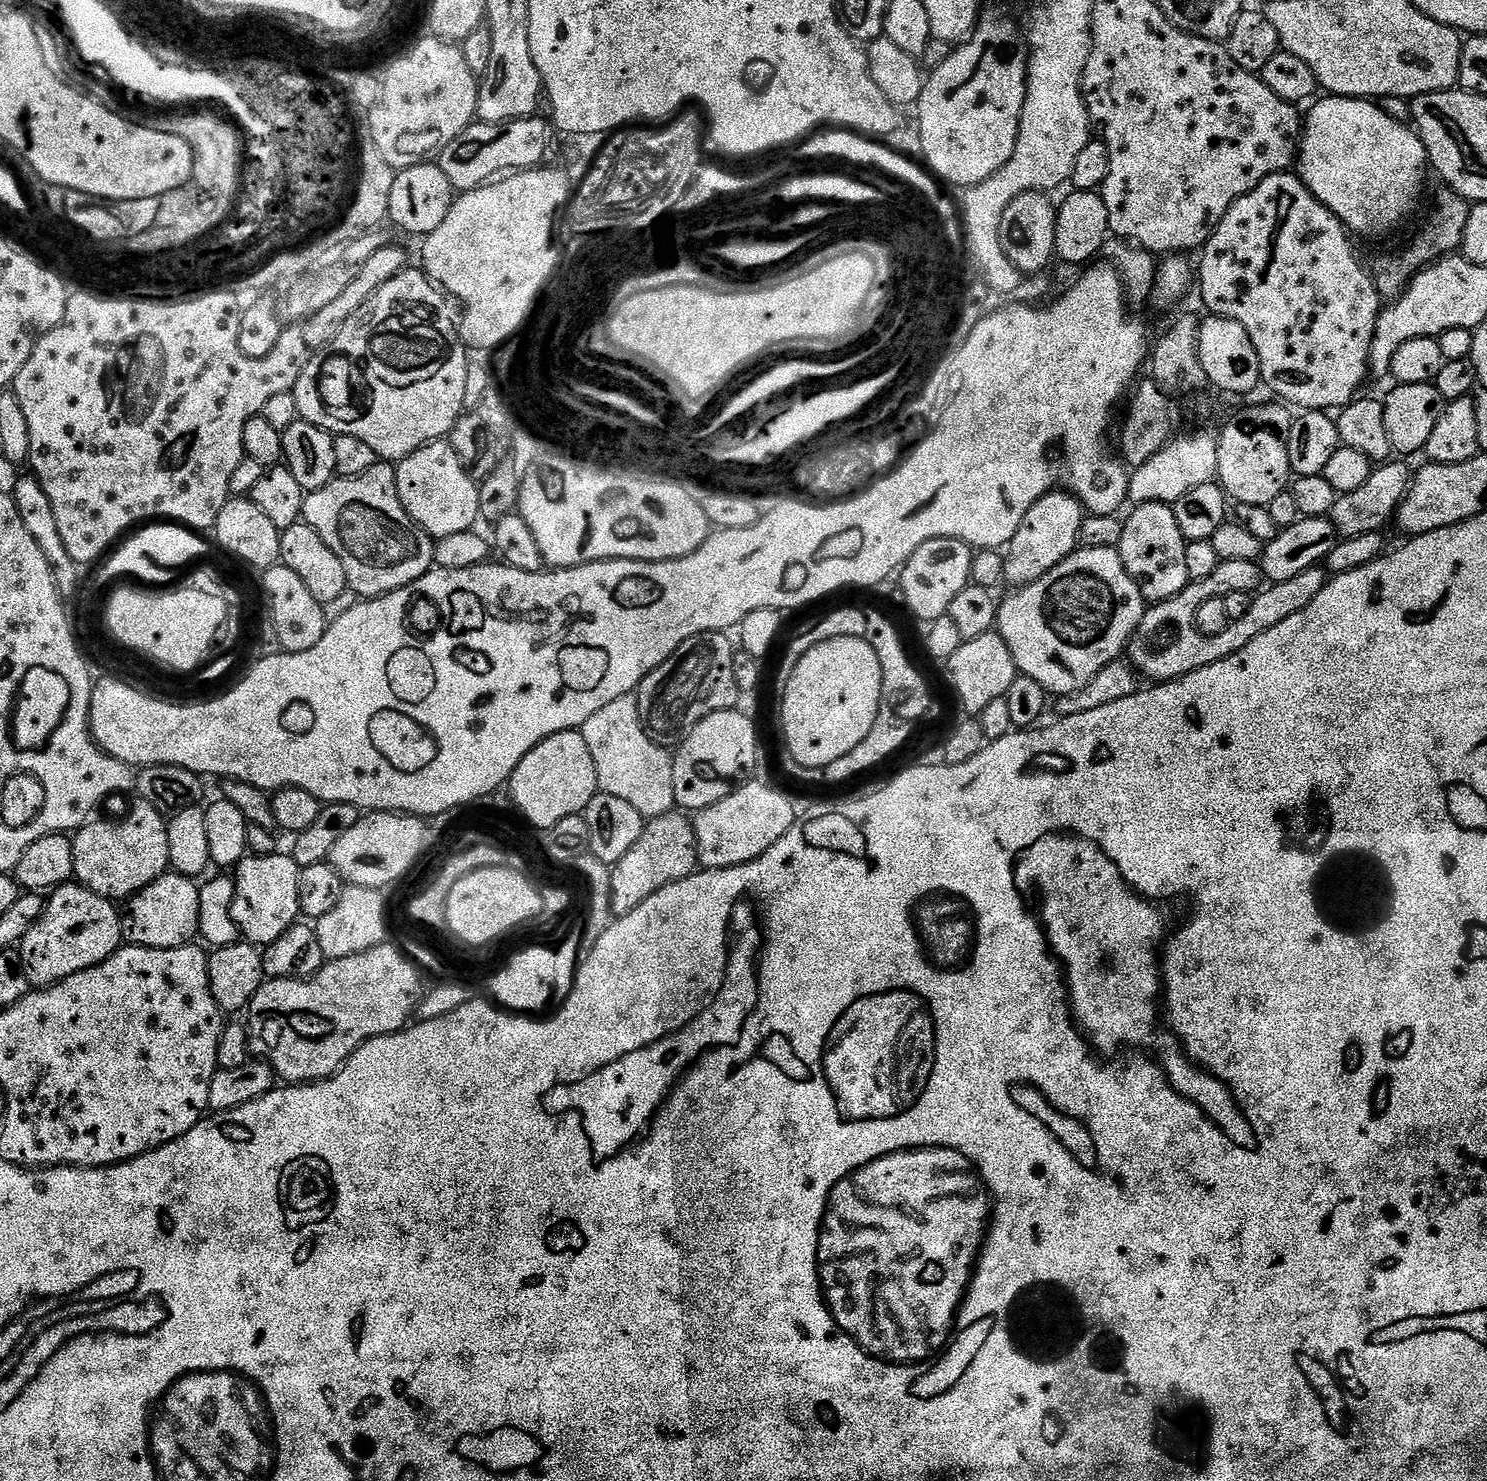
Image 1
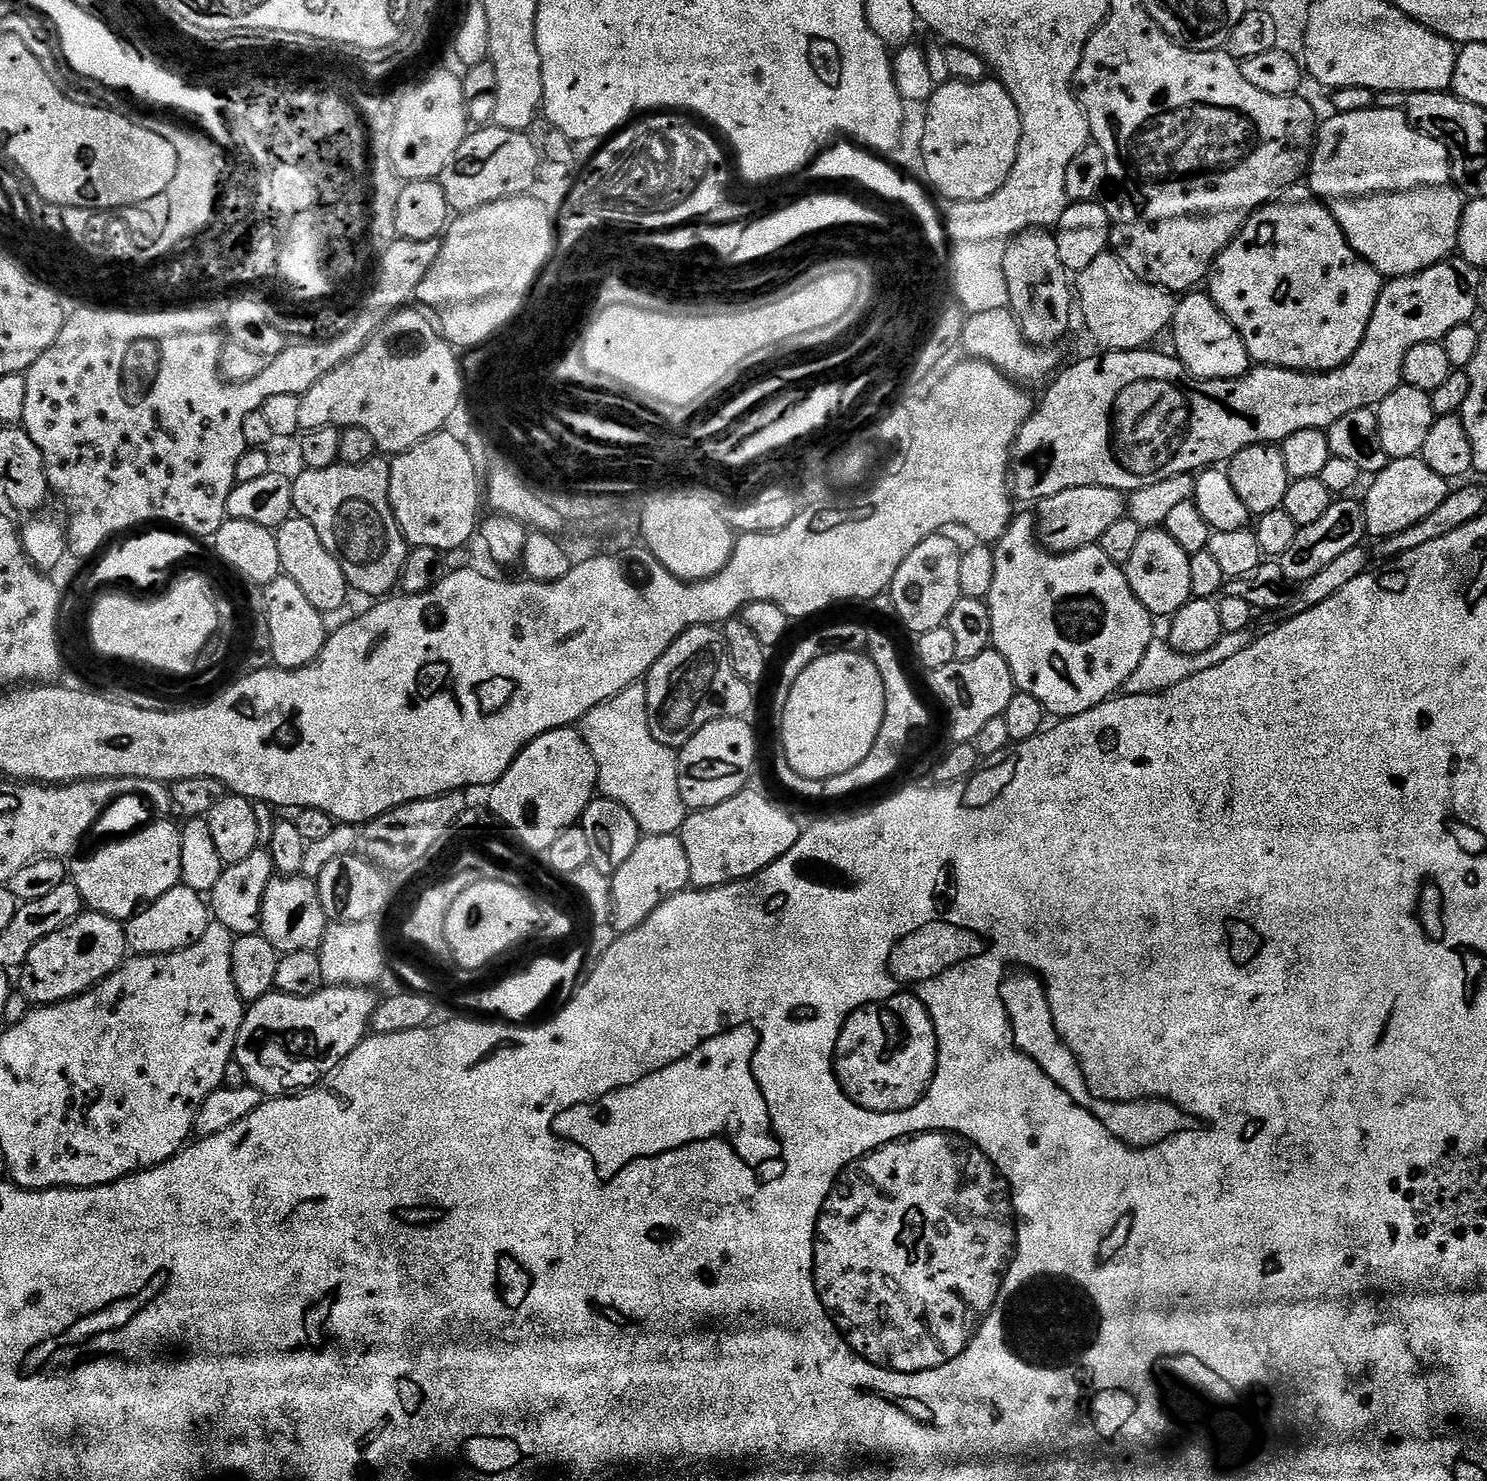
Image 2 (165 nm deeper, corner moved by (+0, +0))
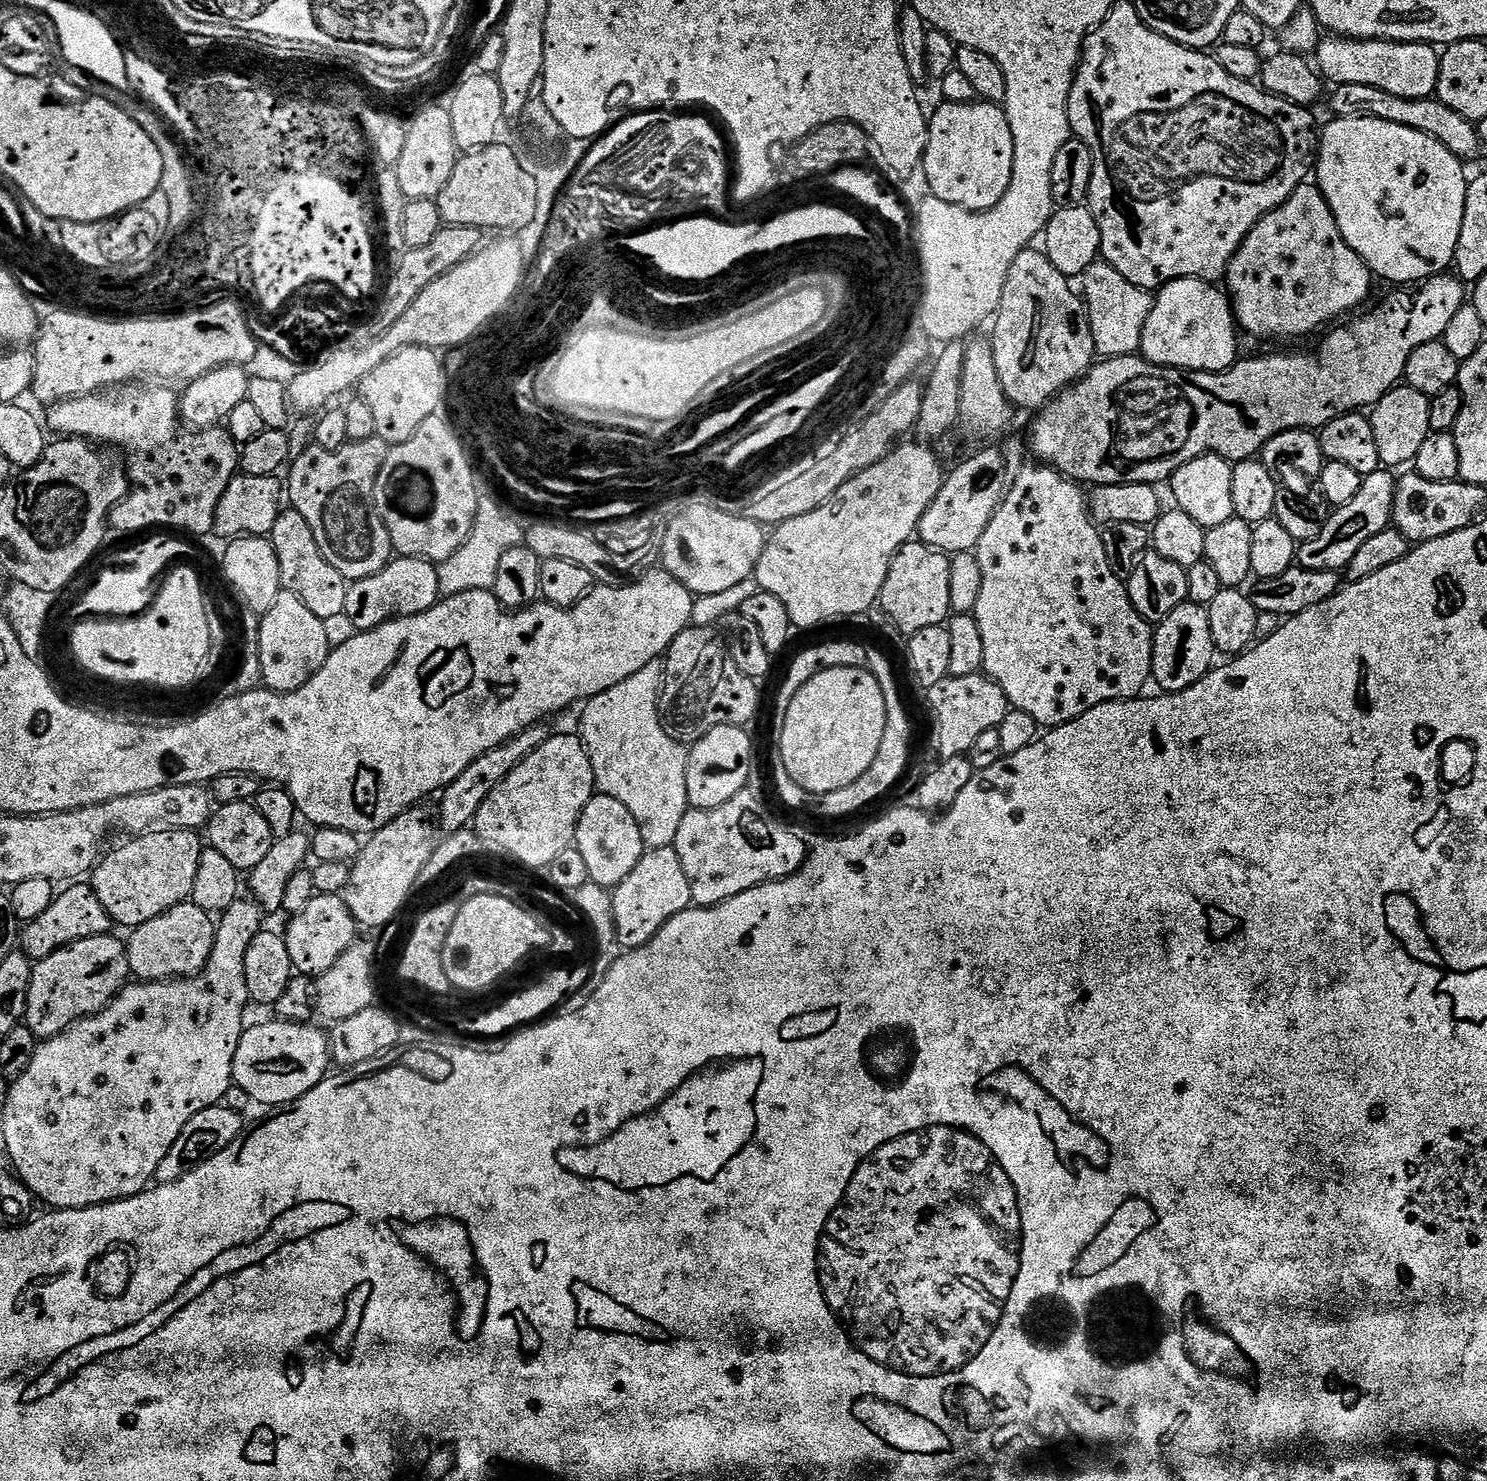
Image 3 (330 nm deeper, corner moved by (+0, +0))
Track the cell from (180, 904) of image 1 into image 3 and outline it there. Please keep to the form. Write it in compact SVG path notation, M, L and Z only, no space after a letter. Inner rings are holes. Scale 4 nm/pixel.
M185 902L166 910L166 914L158 914L158 918L150 918L150 922L142 922L142 926L131 929L126 936L128 949L128 971L137 981L175 980L181 976L196 976L208 965L210 954L214 950L217 921L206 910L197 904Z

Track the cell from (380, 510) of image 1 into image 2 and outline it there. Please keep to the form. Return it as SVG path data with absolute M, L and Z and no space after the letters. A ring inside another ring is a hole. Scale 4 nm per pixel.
M377 458L365 464L337 463L329 468L310 468L301 471L300 477L292 480L295 515L301 516L314 530L318 530L318 538L322 538L322 546L338 558L338 566L342 566L342 574L346 574L349 589L361 592L364 596L384 598L399 585L400 575L404 572L404 563L408 561L410 545L404 539L402 530L394 518L394 510L390 502L390 470L391 463L387 459Z

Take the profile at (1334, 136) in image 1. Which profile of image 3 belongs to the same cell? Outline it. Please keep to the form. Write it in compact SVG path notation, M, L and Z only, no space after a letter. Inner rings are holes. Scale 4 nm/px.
M1342 116L1332 118L1328 125L1323 125L1318 136L1318 155L1314 169L1314 180L1320 189L1320 193L1326 198L1330 210L1334 214L1334 222L1338 222L1338 230L1342 238L1366 262L1366 266L1372 272L1373 277L1389 280L1392 284L1419 285L1429 280L1431 276L1447 273L1453 267L1456 259L1456 247L1458 246L1458 234L1462 234L1462 214L1466 210L1466 190L1468 189L1469 177L1464 176L1465 165L1460 157L1456 156L1442 142L1438 142L1425 132L1410 130L1410 126L1398 126L1398 122L1382 122L1378 118L1354 118L1353 116Z

